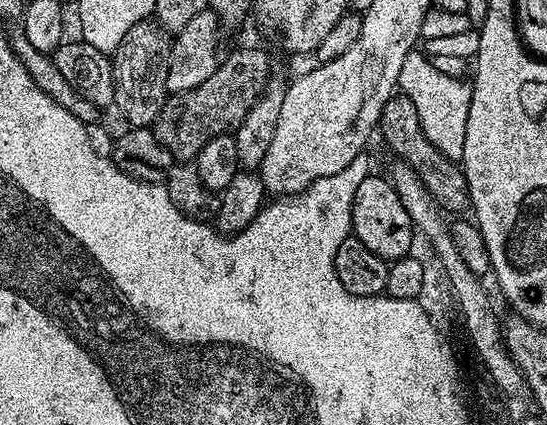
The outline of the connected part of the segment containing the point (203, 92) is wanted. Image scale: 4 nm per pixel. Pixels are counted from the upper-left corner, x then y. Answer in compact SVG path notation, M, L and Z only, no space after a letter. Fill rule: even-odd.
M241 47L218 62L215 73L203 81L195 89L184 95L170 95L165 100L159 117L155 120L152 130L159 141L173 154L174 160L196 160L199 149L207 145L213 137L236 132L243 117L255 105L257 98L269 84L269 55L261 47Z

